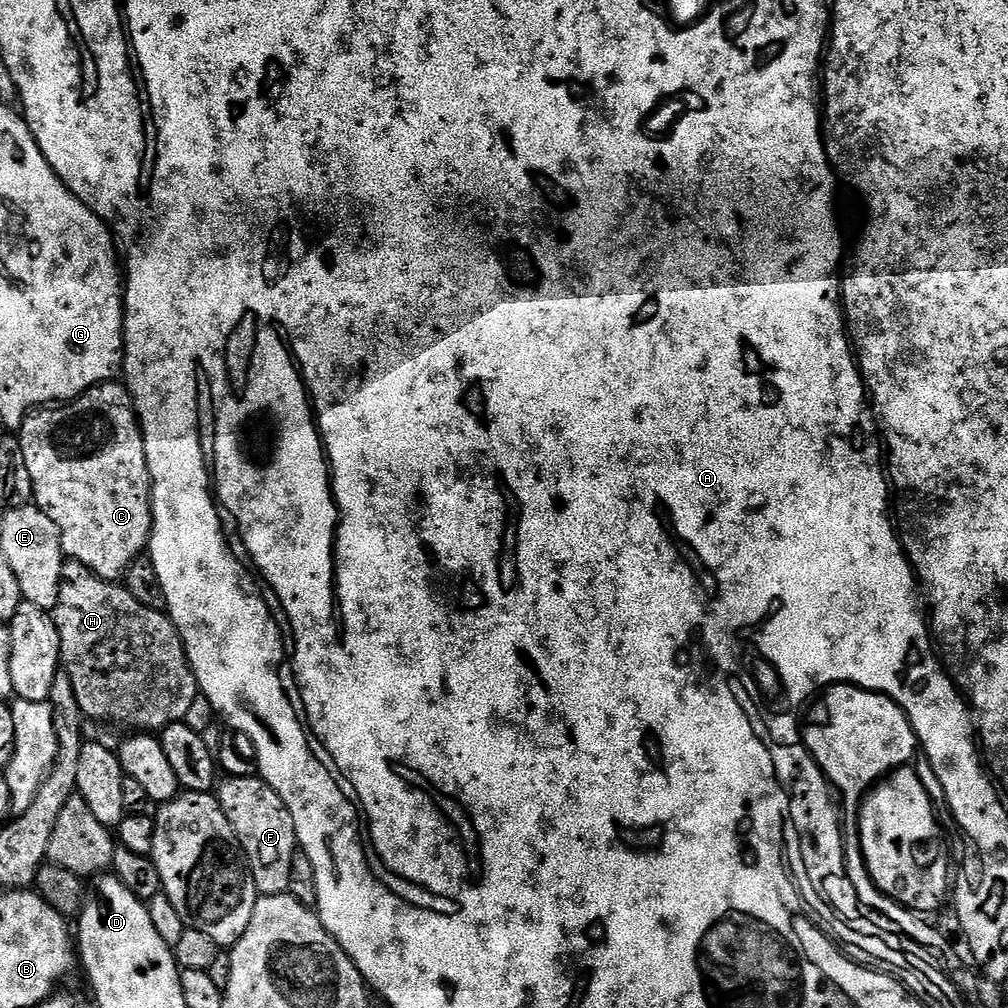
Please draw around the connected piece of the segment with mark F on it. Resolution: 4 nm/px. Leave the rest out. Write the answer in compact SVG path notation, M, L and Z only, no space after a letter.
M259 775L228 776L218 784L218 799L230 826L234 830L236 840L244 852L248 872L254 878L254 886L260 896L283 896L290 886L290 861L298 851L294 818L290 818L290 810L286 802Z

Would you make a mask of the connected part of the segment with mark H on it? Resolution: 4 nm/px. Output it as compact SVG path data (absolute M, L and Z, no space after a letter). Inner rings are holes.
M68 560L60 575L60 602L54 609L54 619L60 635L62 670L70 678L70 686L74 686L74 698L78 698L80 711L89 721L91 721L90 719L109 720L112 724L125 724L126 727L132 728L128 730L163 730L167 724L179 724L183 721L186 710L190 710L194 698L198 695L198 685L196 676L192 673L184 644L180 641L178 630L172 625L172 619L161 609L142 606L138 602L138 598L134 598L134 594L128 592L127 587L116 582L103 580L102 577L93 574L86 566L79 564L77 560Z

